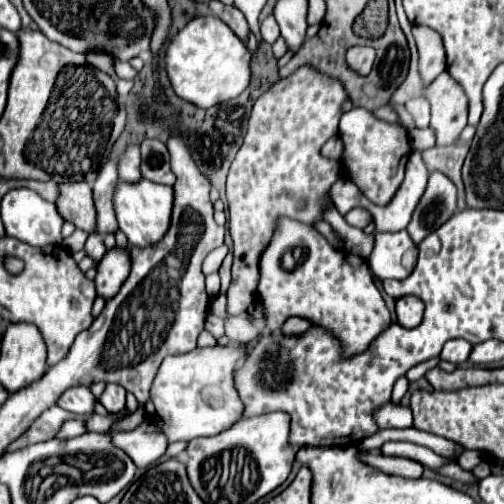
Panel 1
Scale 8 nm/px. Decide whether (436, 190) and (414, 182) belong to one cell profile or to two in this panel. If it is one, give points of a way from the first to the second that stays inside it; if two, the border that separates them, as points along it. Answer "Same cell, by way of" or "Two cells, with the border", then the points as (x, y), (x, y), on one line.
Two cells, with the border (406, 229), (426, 189), (429, 172)

